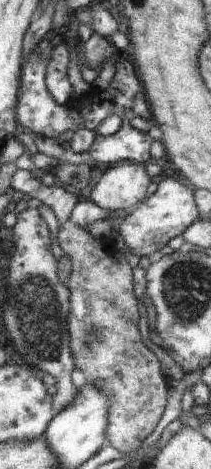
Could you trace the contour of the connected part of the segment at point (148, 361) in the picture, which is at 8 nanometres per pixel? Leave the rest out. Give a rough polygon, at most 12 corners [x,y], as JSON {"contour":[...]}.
{"contour":[[65,221],[75,367],[132,453],[170,379],[140,336],[126,259]]}

